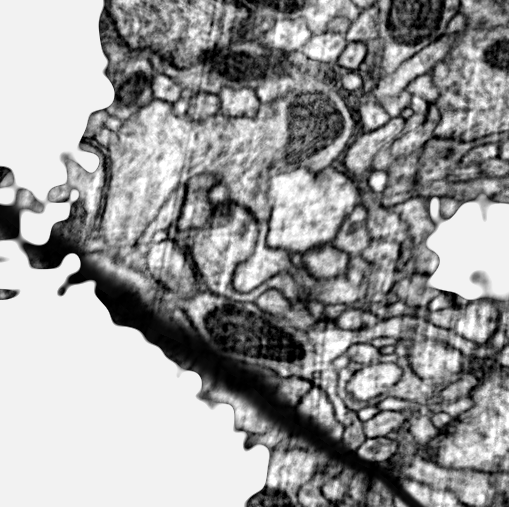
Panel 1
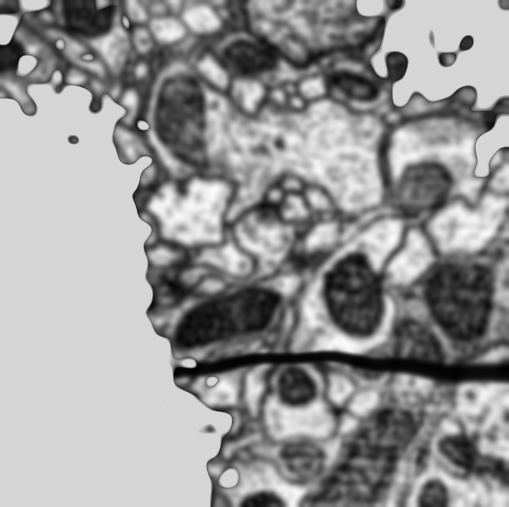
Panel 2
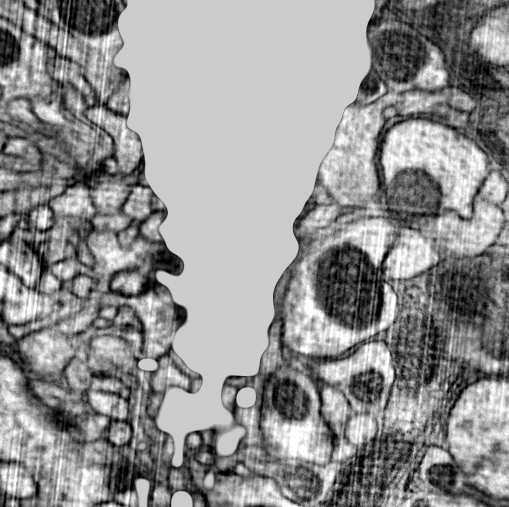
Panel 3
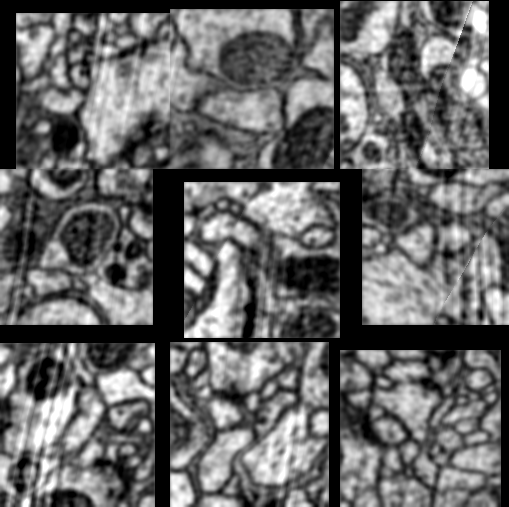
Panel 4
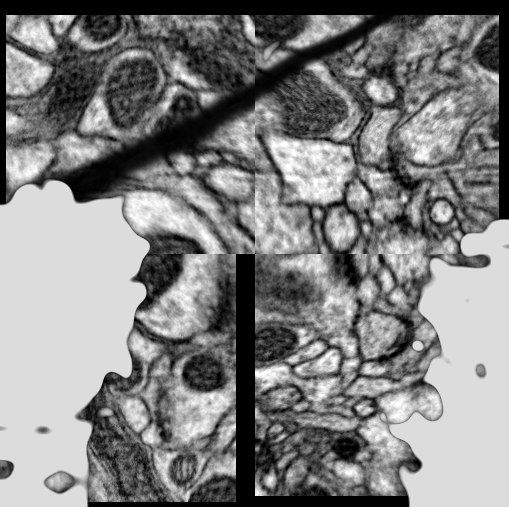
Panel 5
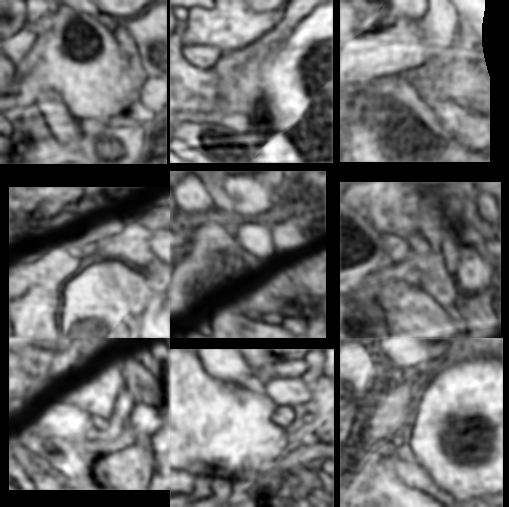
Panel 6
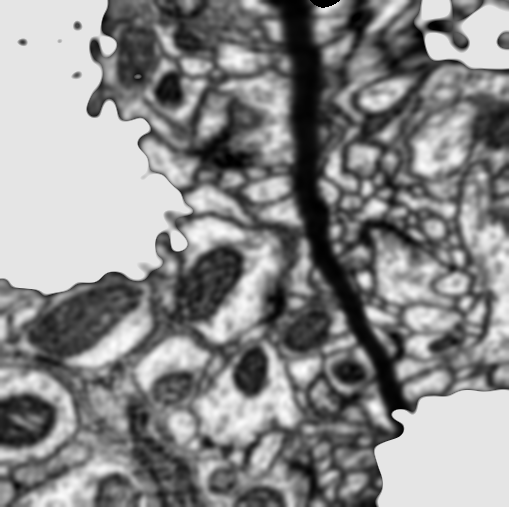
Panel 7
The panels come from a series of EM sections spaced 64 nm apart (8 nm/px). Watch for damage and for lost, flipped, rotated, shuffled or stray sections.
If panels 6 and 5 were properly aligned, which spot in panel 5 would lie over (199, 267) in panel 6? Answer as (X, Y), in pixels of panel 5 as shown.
(324, 90)

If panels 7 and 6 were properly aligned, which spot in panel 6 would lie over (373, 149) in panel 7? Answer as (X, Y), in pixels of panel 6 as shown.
(472, 335)

